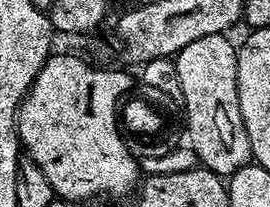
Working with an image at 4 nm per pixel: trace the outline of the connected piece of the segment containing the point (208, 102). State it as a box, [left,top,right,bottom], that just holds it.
[174,33,253,179]

